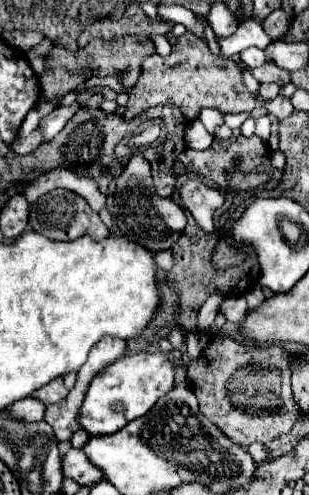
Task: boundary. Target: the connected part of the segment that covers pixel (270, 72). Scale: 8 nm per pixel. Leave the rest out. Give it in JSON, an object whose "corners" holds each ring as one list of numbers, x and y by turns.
{"corners":[[266,63,262,67,256,67,256,69,248,69,260,83,266,83,266,81,274,81,278,85,286,85,290,81,290,73,282,71,280,67,272,65,272,63]]}

